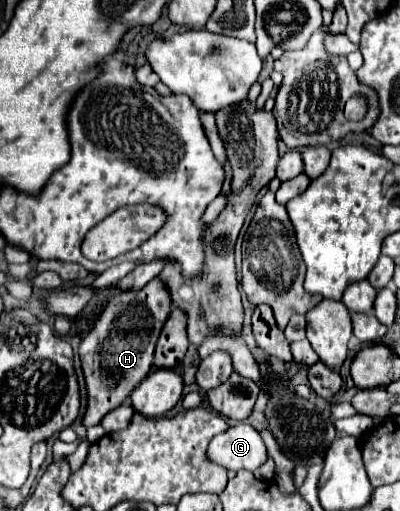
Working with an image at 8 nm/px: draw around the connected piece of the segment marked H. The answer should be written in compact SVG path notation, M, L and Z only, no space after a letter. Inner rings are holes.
M159 279L147 283L139 293L115 295L91 329L83 335L79 345L81 367L87 387L87 409L83 415L83 427L95 427L101 419L127 401L131 391L145 379L153 365L153 351L159 331L171 311L171 299L165 285Z

